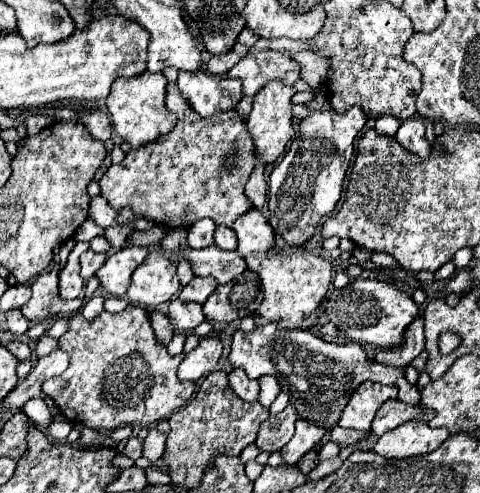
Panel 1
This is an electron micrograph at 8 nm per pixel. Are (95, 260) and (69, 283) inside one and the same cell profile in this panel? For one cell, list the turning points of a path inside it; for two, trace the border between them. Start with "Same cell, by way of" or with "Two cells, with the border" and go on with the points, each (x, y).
Two cells, with the border (86, 282), (82, 278), (82, 275), (80, 274), (79, 259), (80, 256), (86, 250), (89, 249)

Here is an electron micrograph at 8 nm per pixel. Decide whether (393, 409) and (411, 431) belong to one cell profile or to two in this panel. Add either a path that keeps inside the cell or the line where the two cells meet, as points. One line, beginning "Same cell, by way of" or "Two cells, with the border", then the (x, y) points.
Two cells, with the border (379, 437), (382, 437), (386, 432), (392, 431), (394, 428), (397, 428), (398, 426), (401, 426), (402, 424), (409, 422), (410, 420), (429, 423)

